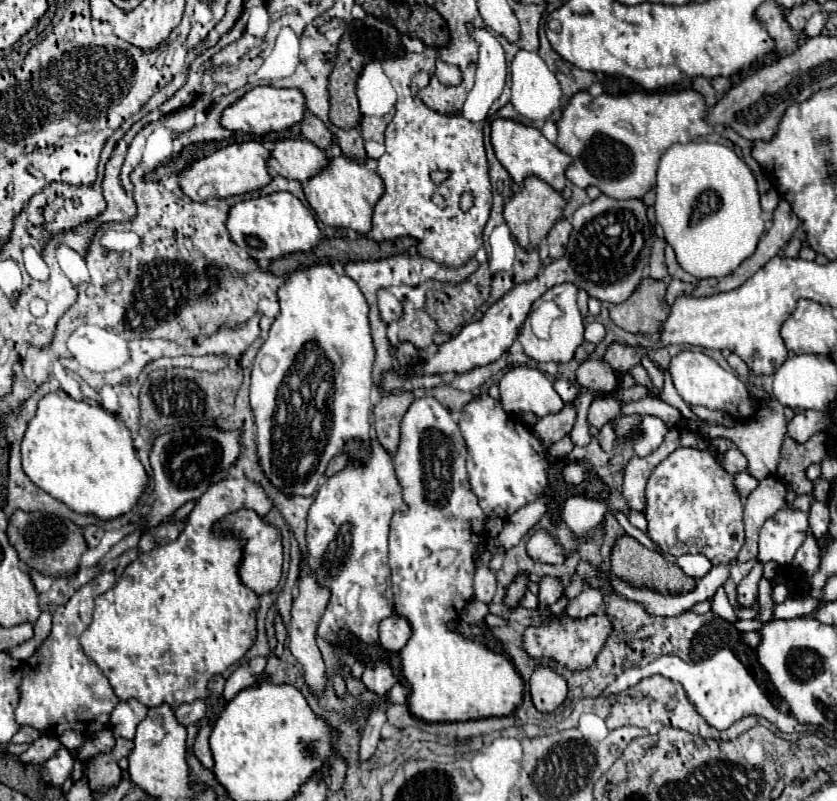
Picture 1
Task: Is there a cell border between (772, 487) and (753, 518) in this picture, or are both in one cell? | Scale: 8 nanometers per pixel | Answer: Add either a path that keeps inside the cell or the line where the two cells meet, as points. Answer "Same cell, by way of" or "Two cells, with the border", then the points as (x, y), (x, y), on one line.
Same cell, by way of (768, 503)

